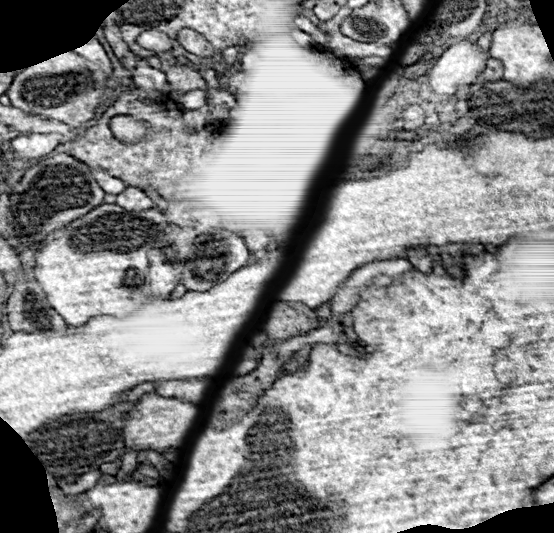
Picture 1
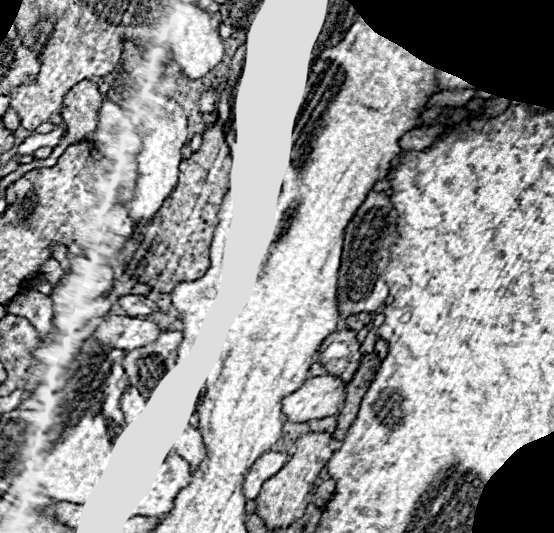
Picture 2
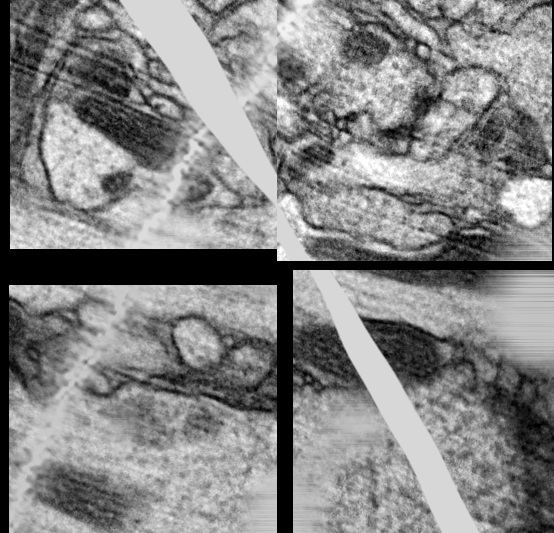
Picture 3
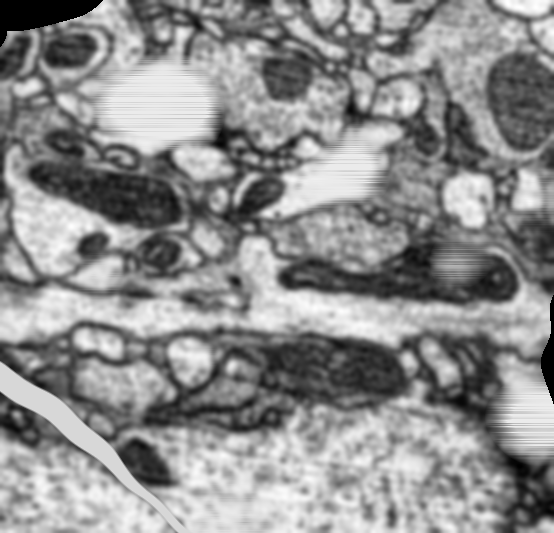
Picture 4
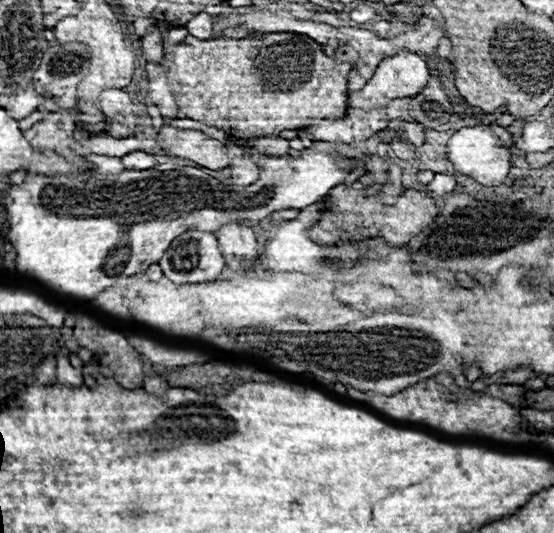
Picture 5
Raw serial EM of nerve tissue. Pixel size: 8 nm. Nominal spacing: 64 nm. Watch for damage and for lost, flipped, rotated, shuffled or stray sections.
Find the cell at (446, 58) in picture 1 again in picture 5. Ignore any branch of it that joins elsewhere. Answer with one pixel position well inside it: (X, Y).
(475, 152)

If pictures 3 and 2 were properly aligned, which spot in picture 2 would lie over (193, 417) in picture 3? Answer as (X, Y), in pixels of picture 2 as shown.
(379, 415)

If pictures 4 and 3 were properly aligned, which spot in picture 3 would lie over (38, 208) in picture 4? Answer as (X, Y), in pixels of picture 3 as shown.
(72, 137)

